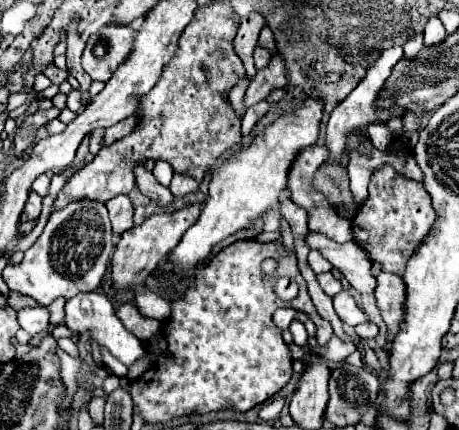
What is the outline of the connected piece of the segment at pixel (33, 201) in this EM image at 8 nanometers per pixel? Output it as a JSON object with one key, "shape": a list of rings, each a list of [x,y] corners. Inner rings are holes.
{"shape":[[[30,190],[30,198],[24,206],[24,212],[20,216],[20,222],[30,222],[30,220],[36,220],[40,216],[40,210],[42,210],[42,196],[36,194],[34,190]]]}

